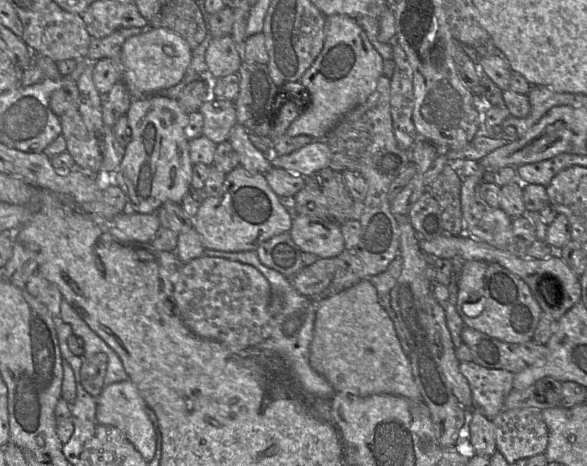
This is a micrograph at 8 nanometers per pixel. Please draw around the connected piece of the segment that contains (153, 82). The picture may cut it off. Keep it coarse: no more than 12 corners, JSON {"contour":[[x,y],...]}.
{"contour":[[160,27],[128,38],[127,87],[177,85],[191,63],[182,36]]}

